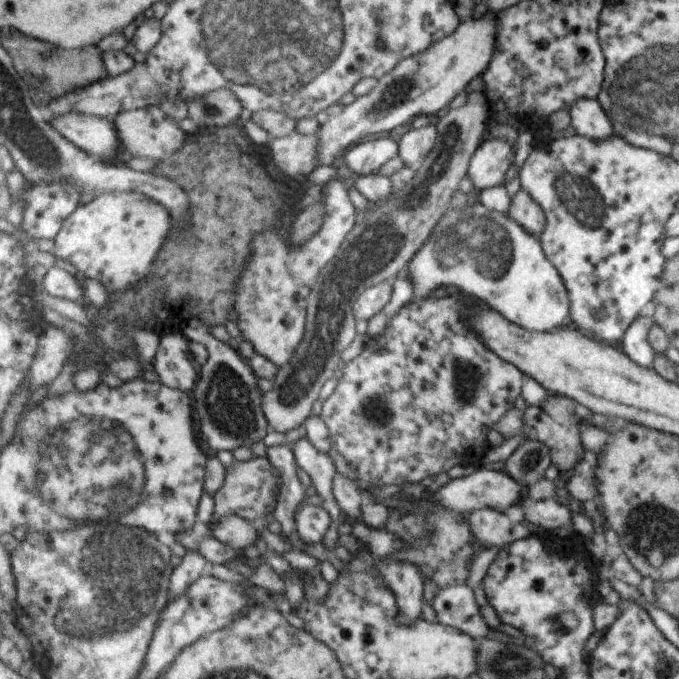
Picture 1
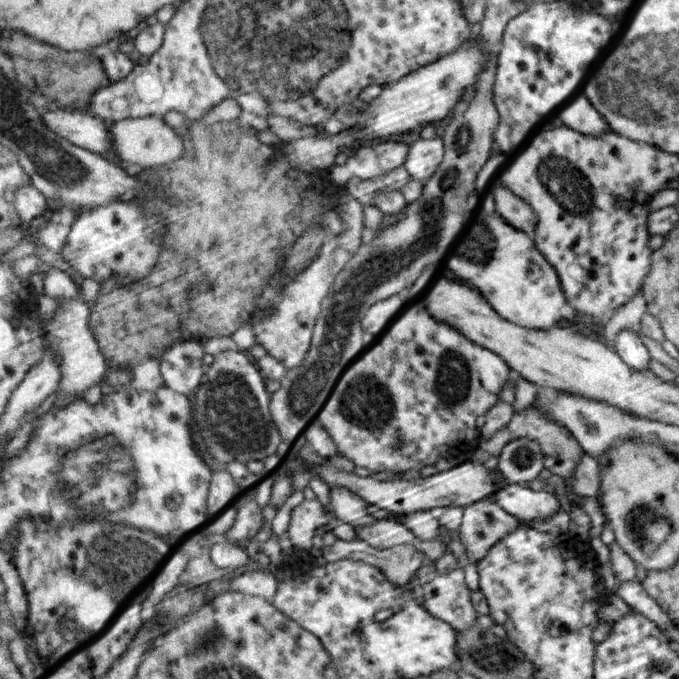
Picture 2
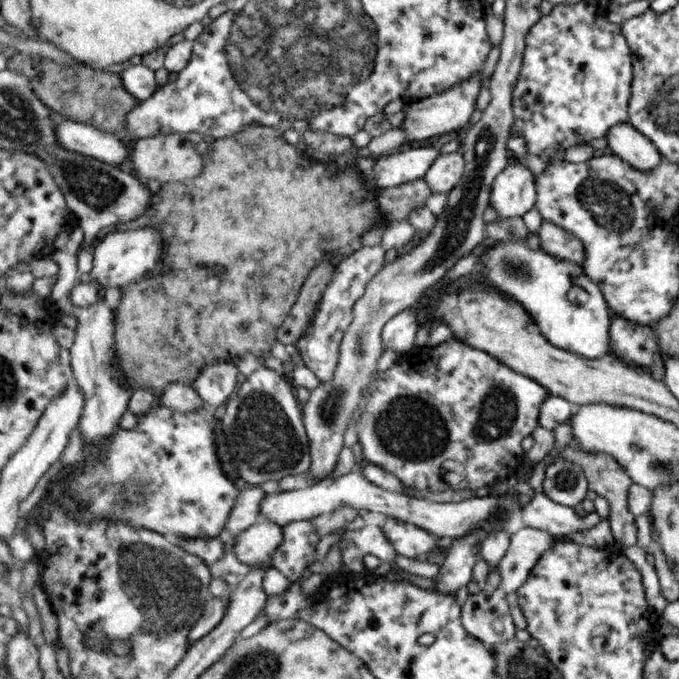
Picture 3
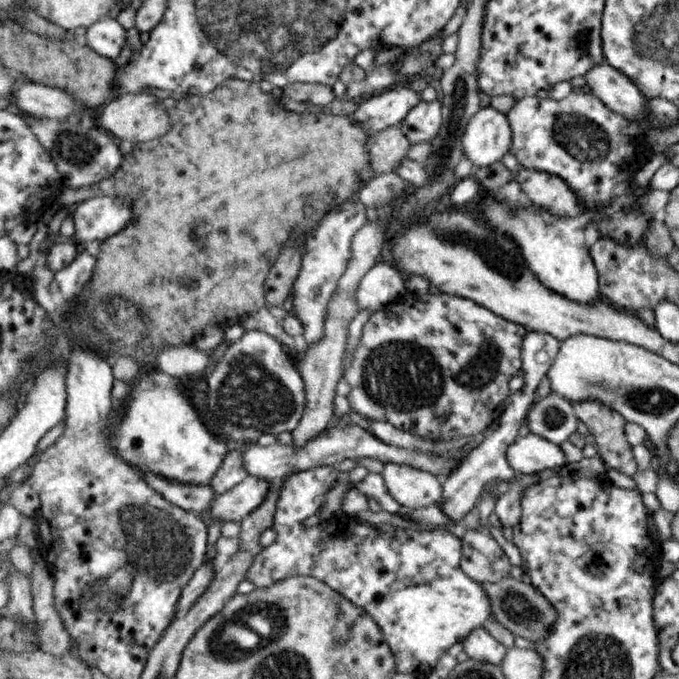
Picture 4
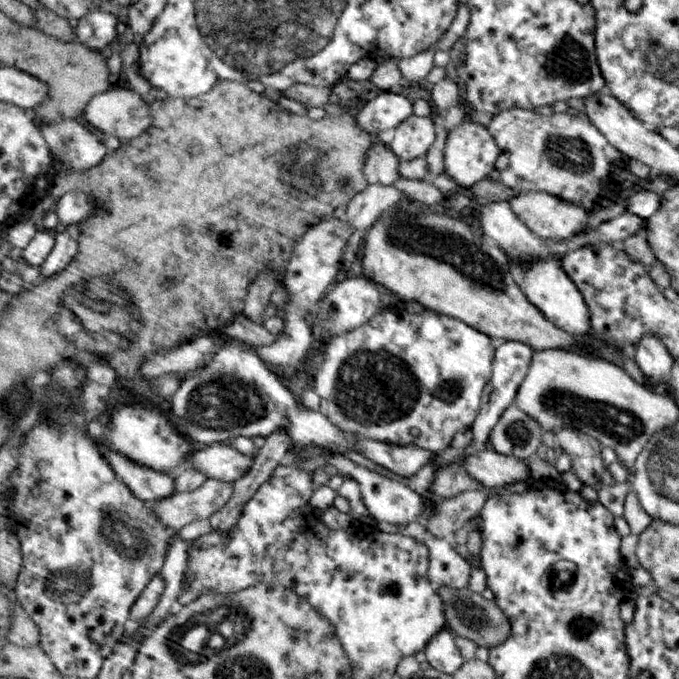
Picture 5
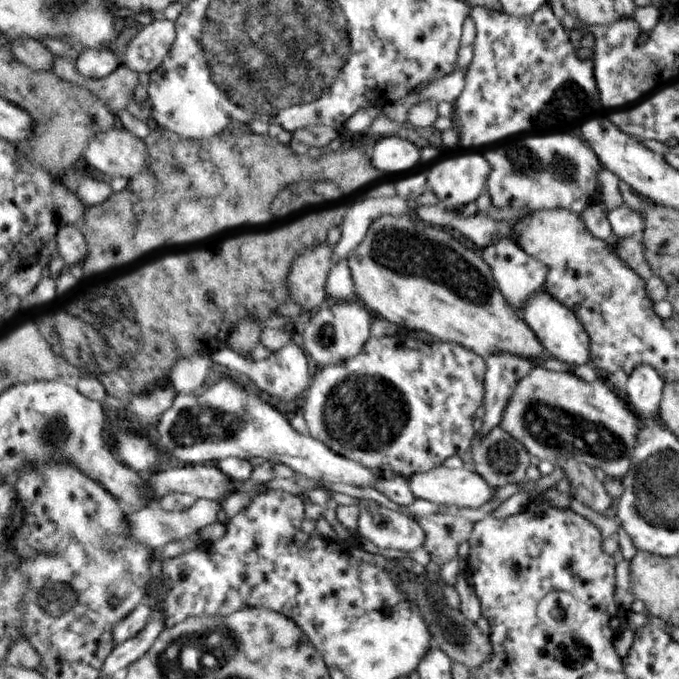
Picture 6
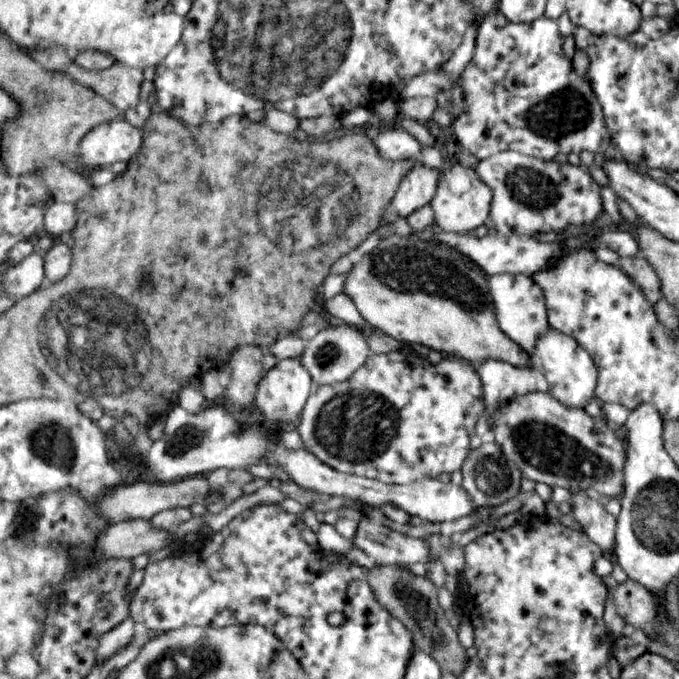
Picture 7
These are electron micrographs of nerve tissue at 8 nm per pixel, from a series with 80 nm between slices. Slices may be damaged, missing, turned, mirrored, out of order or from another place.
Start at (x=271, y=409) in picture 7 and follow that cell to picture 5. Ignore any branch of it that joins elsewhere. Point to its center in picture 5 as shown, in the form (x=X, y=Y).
(x=315, y=267)

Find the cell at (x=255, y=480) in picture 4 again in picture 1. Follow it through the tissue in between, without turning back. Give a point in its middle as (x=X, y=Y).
(x=236, y=531)

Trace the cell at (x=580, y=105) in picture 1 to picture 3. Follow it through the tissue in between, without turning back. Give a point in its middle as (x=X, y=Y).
(x=627, y=142)

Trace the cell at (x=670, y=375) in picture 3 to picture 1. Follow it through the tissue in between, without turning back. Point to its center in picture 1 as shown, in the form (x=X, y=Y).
(x=635, y=345)

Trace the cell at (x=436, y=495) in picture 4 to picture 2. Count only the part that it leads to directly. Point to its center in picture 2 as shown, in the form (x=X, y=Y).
(x=349, y=508)

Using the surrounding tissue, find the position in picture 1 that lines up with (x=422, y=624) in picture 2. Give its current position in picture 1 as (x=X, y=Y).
(x=428, y=630)

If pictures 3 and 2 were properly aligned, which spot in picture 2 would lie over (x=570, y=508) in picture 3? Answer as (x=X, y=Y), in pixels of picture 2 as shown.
(x=526, y=488)

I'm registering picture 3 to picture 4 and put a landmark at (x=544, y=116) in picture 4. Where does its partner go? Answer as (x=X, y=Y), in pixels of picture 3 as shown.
(x=567, y=177)

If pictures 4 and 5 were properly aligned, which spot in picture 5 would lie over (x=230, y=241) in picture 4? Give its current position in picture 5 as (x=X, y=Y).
(x=215, y=241)

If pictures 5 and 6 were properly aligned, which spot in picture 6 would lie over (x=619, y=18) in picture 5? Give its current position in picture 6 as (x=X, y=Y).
(x=626, y=63)

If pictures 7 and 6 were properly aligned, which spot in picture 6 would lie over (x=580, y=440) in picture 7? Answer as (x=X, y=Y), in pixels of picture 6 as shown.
(x=579, y=413)

